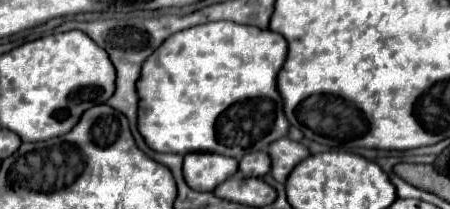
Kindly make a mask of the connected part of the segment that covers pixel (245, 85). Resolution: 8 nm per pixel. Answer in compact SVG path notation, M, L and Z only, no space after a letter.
M207 22L173 34L157 52L153 52L137 80L139 100L139 132L147 146L157 152L189 154L217 152L241 158L245 152L267 150L267 146L287 136L289 122L283 114L283 102L277 92L277 72L287 58L287 40L257 26L241 26L235 22Z

